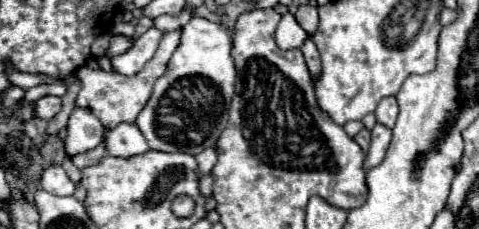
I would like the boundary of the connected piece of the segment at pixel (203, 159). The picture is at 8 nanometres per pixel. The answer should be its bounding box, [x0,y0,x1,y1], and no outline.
[196,148,216,178]

